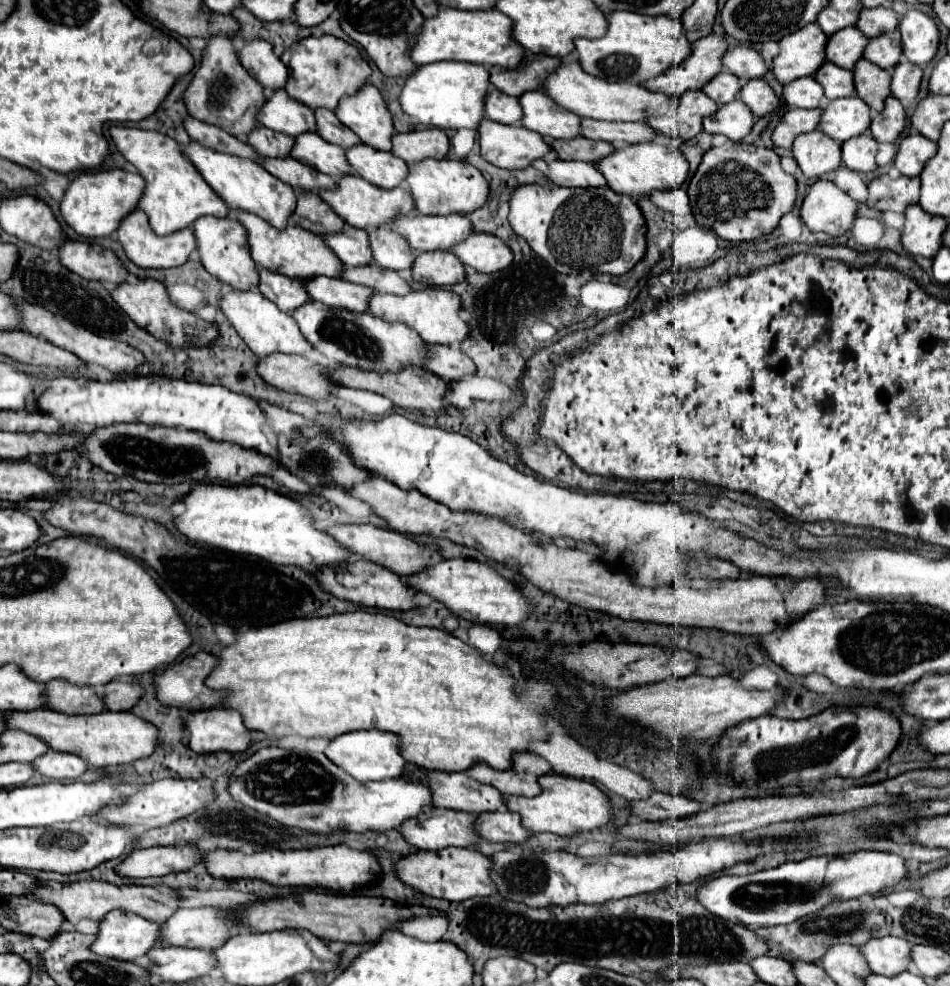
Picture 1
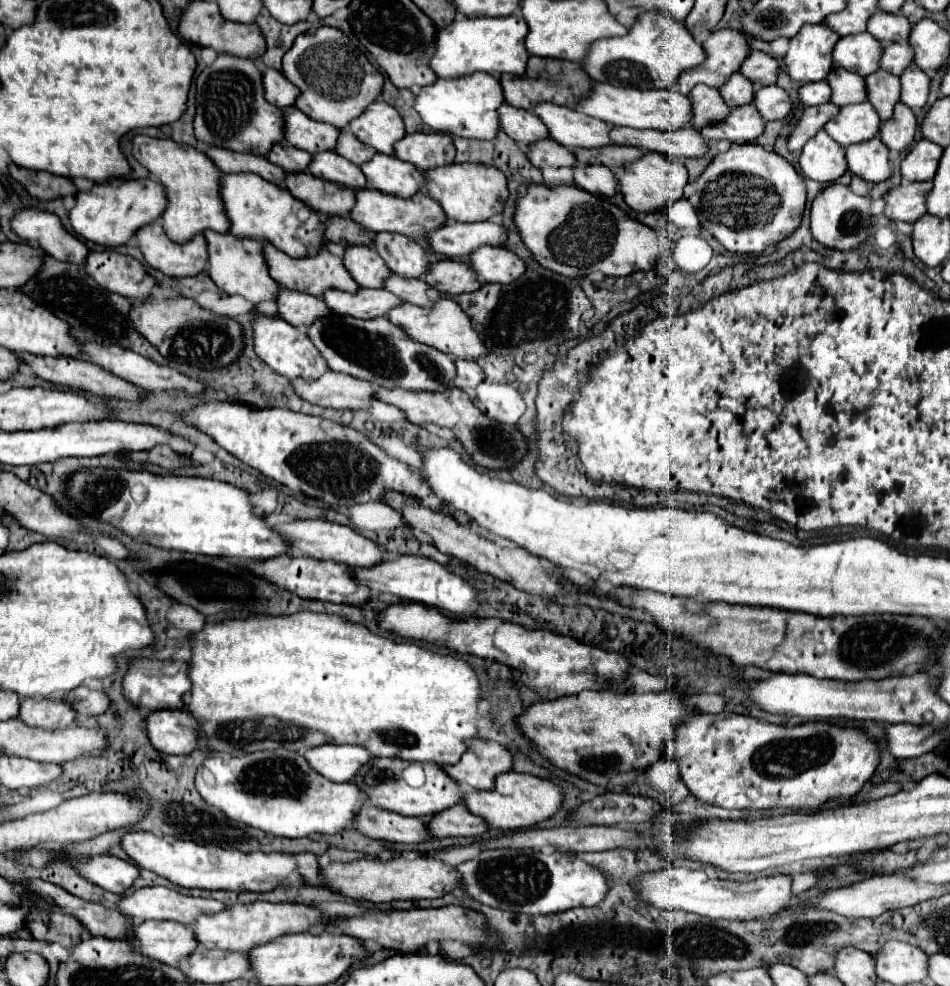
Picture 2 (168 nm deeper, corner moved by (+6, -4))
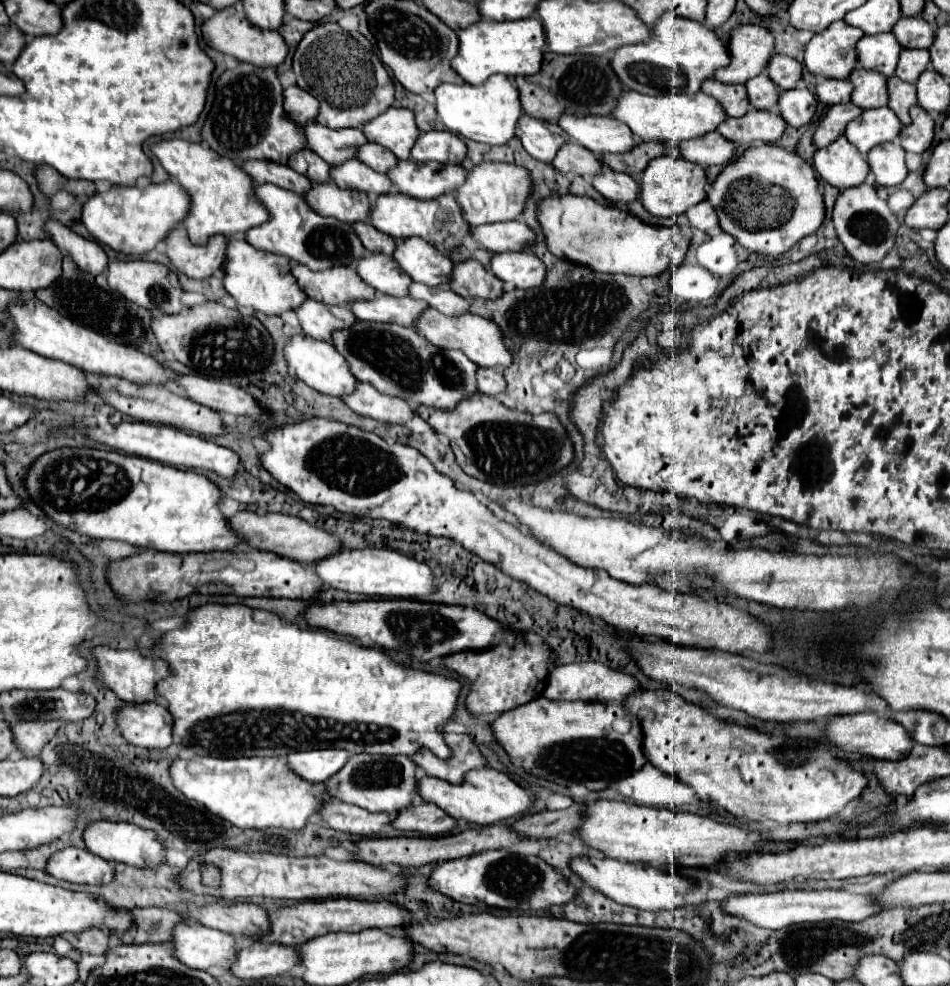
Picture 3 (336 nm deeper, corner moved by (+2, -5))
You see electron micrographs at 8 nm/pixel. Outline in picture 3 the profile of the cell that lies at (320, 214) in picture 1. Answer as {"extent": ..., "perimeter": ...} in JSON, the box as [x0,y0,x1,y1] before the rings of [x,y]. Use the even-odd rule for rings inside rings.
{"extent":[353,222,395,256],"perimeter":[[[355,222],[353,224],[353,230],[359,236],[359,240],[363,242],[363,246],[367,246],[369,252],[387,254],[387,256],[391,256],[395,252],[395,240],[391,236],[379,232],[369,222]]]}

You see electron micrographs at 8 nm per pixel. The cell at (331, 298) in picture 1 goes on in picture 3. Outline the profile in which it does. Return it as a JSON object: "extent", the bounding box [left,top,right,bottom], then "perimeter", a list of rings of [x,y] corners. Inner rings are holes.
{"extent":[349,294,427,326],"perimeter":[[[377,294],[373,300],[353,300],[349,302],[349,306],[359,320],[393,322],[401,326],[413,326],[415,316],[419,316],[427,308],[425,302],[419,302],[415,298],[397,298],[385,294]]]}

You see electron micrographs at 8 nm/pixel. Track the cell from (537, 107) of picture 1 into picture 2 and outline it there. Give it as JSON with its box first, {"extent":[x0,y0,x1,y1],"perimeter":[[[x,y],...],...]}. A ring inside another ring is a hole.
{"extent":[533,103,611,149],"perimeter":[[[539,103],[533,113],[539,115],[547,125],[551,139],[565,145],[567,149],[603,147],[611,143],[611,137],[607,137],[611,129],[609,123],[597,121],[595,117],[589,117],[577,109],[555,103]]]}

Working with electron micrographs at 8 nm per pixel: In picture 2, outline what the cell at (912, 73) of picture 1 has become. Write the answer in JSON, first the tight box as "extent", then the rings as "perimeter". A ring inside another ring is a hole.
{"extent":[901,63,931,109],"perimeter":[[[915,63],[901,75],[901,101],[911,109],[923,109],[929,97],[931,79]]]}

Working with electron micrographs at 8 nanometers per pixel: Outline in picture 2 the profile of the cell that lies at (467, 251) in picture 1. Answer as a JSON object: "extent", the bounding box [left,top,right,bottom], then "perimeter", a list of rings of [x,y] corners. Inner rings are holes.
{"extent":[471,245,523,283],"perimeter":[[[481,245],[471,253],[471,269],[483,283],[511,283],[523,275],[523,261],[501,245]]]}

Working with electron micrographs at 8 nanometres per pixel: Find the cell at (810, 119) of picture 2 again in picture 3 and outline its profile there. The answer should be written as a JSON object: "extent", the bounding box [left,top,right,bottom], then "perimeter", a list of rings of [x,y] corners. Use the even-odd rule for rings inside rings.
{"extent":[813,104,861,148],"perimeter":[[[853,104],[831,106],[829,112],[825,114],[823,122],[819,124],[819,128],[813,134],[813,146],[823,148],[823,146],[831,144],[839,134],[843,134],[847,122],[851,122],[859,114],[861,114],[861,108],[857,108]]]}

